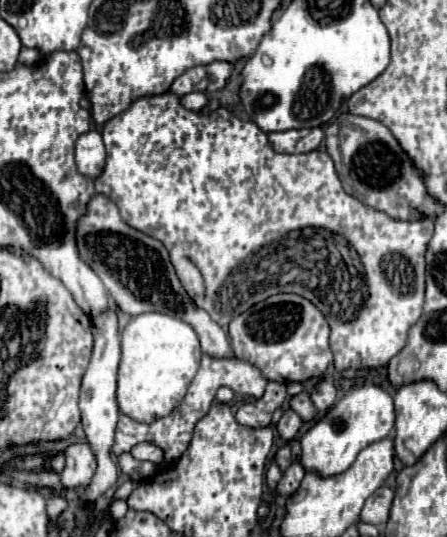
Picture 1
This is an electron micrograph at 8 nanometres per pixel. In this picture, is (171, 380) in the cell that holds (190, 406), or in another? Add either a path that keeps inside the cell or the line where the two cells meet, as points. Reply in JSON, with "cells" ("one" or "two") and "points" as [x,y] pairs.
{"cells":"two","points":[[120,414],[139,421],[139,423],[152,423],[155,419],[170,415],[171,411],[185,398],[187,389],[199,370],[200,360],[204,354]]}

